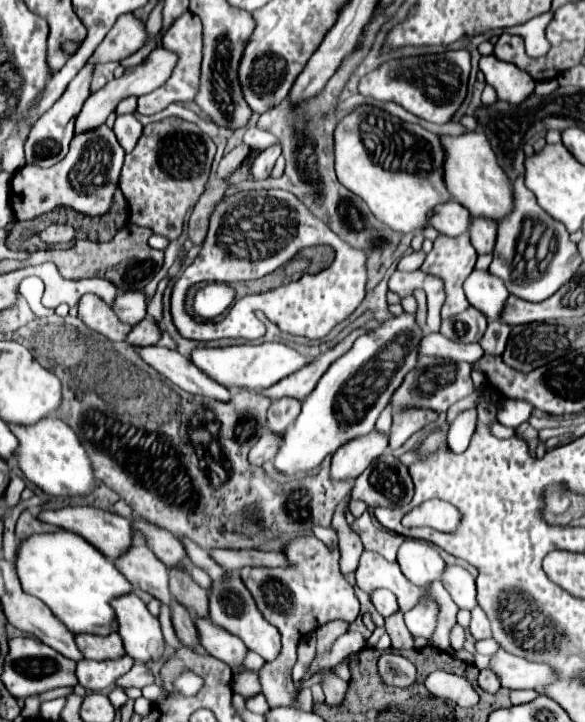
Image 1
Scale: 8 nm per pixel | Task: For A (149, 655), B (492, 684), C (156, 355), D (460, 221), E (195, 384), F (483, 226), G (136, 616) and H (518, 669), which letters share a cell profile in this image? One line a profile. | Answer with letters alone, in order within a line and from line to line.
A G
B
C E
D
F
H

